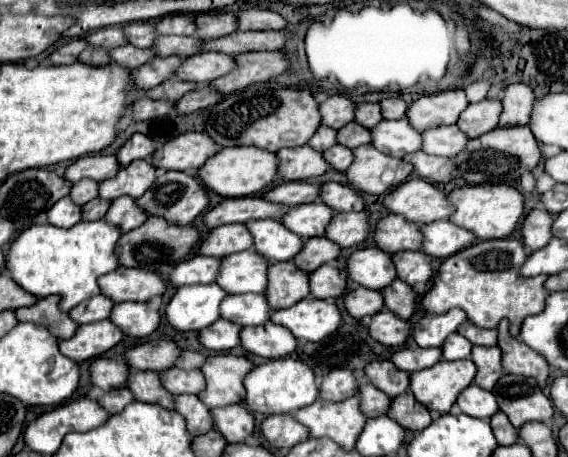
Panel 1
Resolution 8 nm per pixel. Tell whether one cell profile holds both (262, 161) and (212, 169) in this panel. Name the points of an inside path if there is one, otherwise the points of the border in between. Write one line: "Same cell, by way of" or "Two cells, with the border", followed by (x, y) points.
Same cell, by way of (244, 170)

